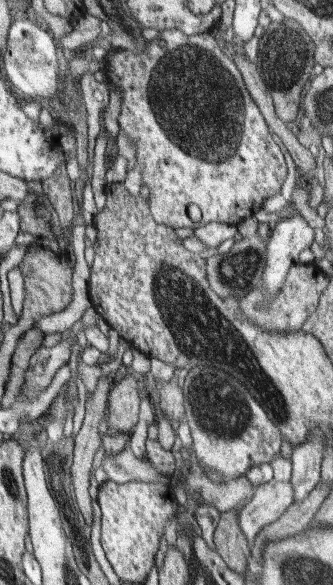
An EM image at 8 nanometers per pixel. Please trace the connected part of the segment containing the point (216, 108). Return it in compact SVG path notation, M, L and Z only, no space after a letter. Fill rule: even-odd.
M164 29L159 38L146 42L146 49L142 53L132 51L115 50L115 57L109 57L108 62L102 64L102 69L106 70L109 86L118 88L118 92L124 94L118 122L128 132L128 136L136 142L138 154L136 154L136 165L143 170L142 186L149 190L149 205L151 215L156 222L175 228L200 228L209 222L221 222L229 225L238 225L240 220L254 215L255 212L263 208L263 202L272 195L281 195L282 185L288 178L288 168L284 161L284 154L278 144L272 139L271 130L268 128L263 115L253 98L249 95L245 81L233 62L230 54L222 52L222 42L218 37L213 37L211 32L197 35L185 35L181 29ZM197 204L202 212L202 219L194 223L188 217L188 205Z

